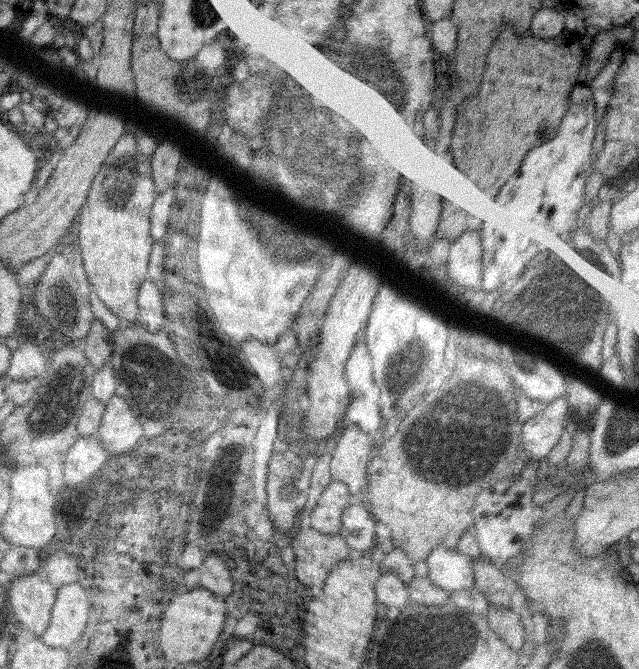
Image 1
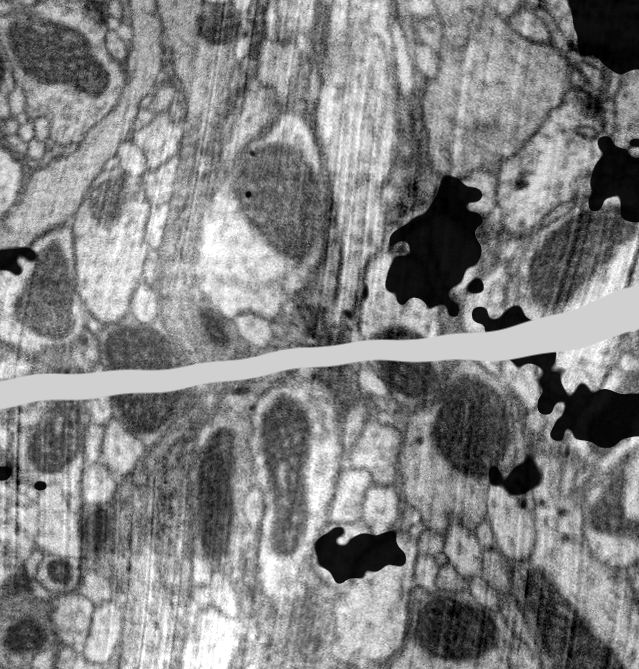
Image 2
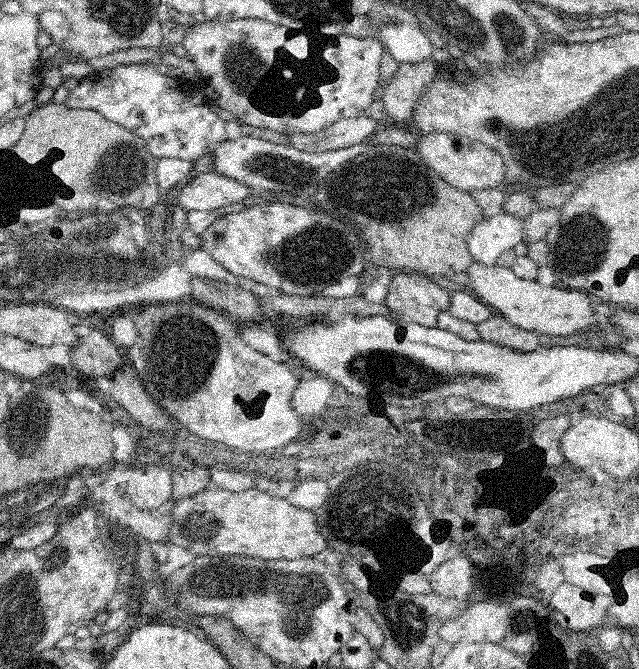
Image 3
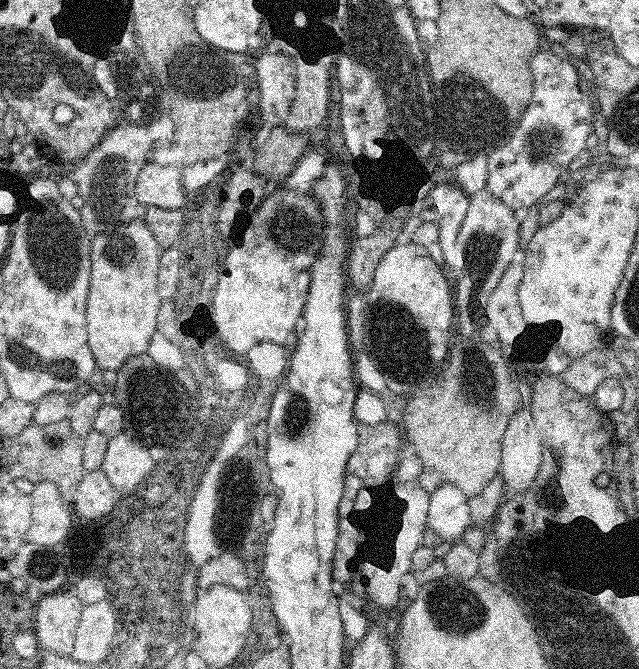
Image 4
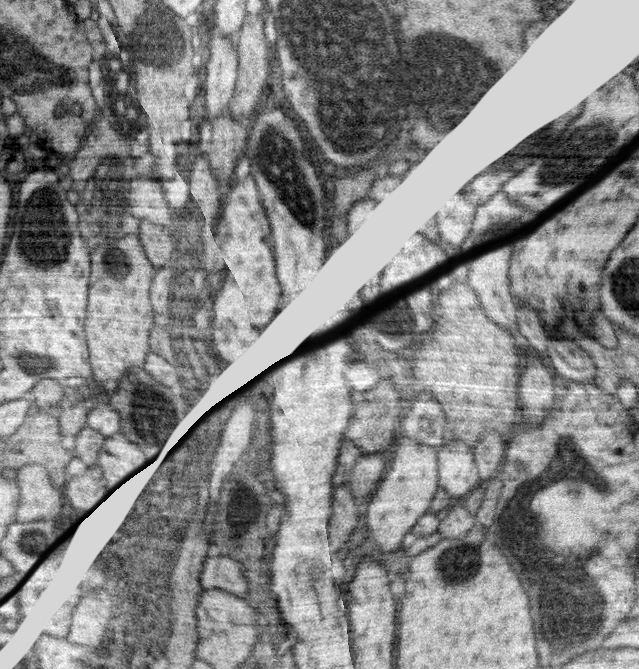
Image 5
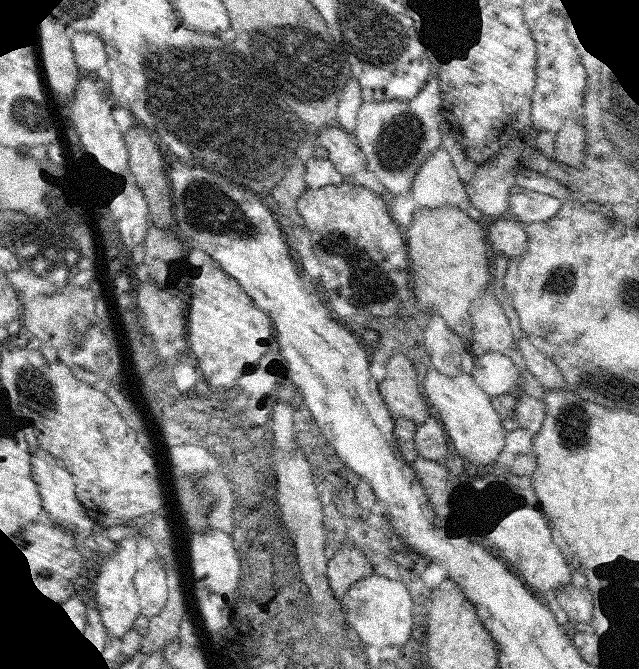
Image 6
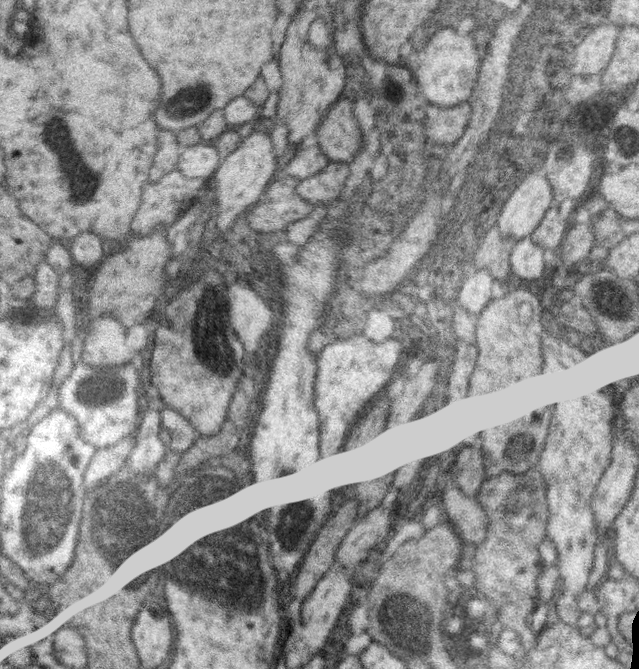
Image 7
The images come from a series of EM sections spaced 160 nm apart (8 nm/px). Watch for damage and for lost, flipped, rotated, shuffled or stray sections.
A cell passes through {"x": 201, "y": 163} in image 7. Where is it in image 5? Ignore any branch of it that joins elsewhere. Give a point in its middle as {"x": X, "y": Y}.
{"x": 458, "y": 476}

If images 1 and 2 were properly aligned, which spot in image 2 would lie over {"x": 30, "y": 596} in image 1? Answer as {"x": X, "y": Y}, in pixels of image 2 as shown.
{"x": 68, "y": 605}

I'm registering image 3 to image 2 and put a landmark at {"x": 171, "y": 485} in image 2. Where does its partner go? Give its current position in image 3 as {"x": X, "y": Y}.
{"x": 459, "y": 484}

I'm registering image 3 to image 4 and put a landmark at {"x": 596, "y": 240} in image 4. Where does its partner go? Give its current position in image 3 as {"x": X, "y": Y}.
{"x": 248, "y": 52}

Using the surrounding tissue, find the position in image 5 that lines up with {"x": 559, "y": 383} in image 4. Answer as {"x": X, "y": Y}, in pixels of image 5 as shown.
{"x": 574, "y": 395}

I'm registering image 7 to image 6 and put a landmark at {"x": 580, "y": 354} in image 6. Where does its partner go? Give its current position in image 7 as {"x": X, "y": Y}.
{"x": 138, "y": 120}

